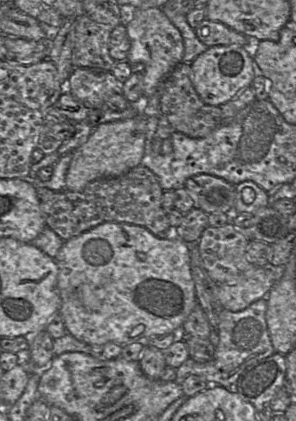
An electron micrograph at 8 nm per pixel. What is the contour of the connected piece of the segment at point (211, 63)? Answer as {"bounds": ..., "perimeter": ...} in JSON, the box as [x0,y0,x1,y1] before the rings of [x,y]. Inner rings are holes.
{"bounds":[190,45,254,106],"perimeter":[[[239,45],[208,47],[190,65],[190,80],[200,99],[210,106],[221,106],[232,100],[252,84],[254,78],[253,58]]]}

